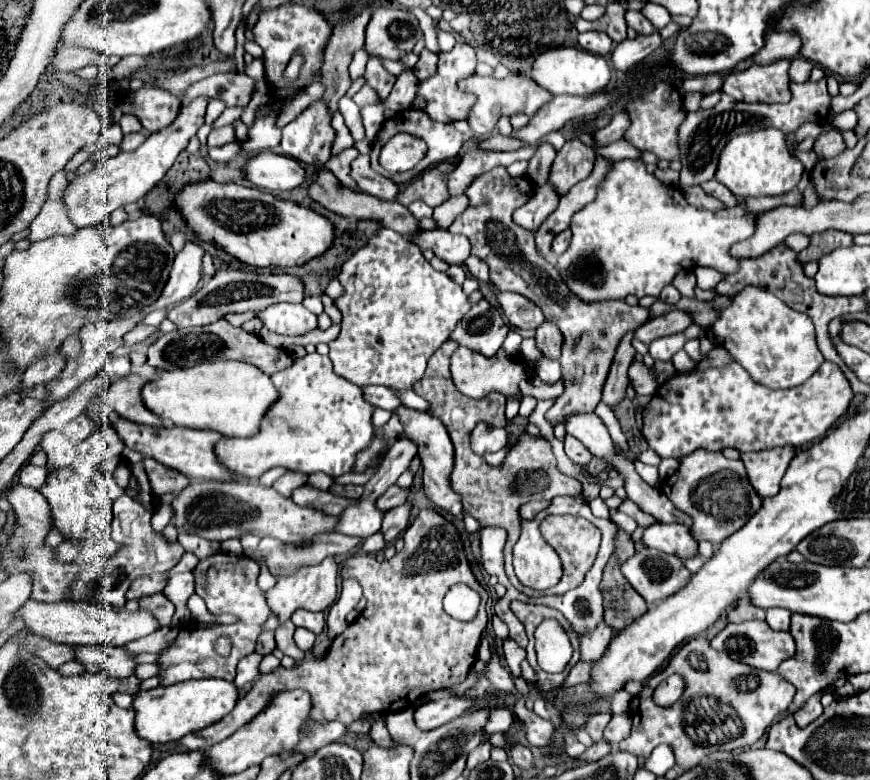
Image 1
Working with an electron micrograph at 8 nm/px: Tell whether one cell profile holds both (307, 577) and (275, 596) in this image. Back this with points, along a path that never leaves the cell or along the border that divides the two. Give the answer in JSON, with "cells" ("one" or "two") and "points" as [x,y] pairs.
{"cells":"one","points":[[295,591]]}

